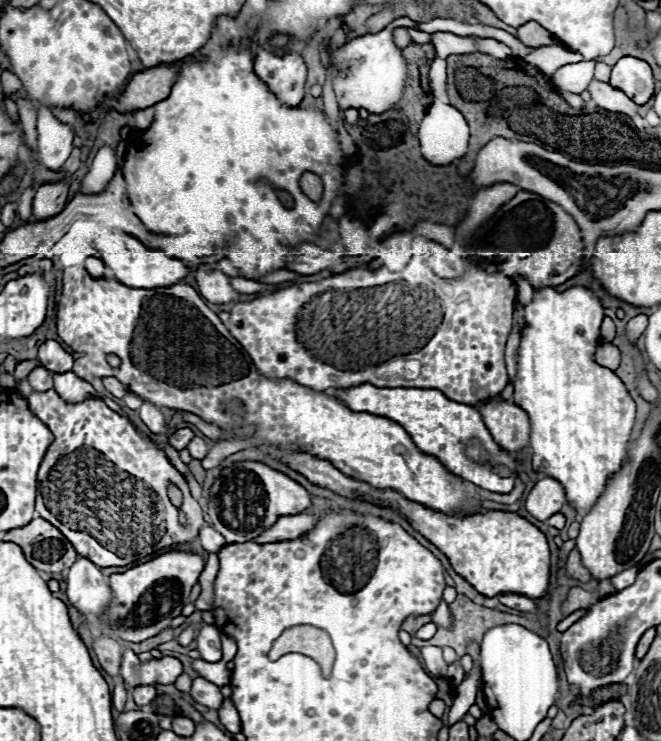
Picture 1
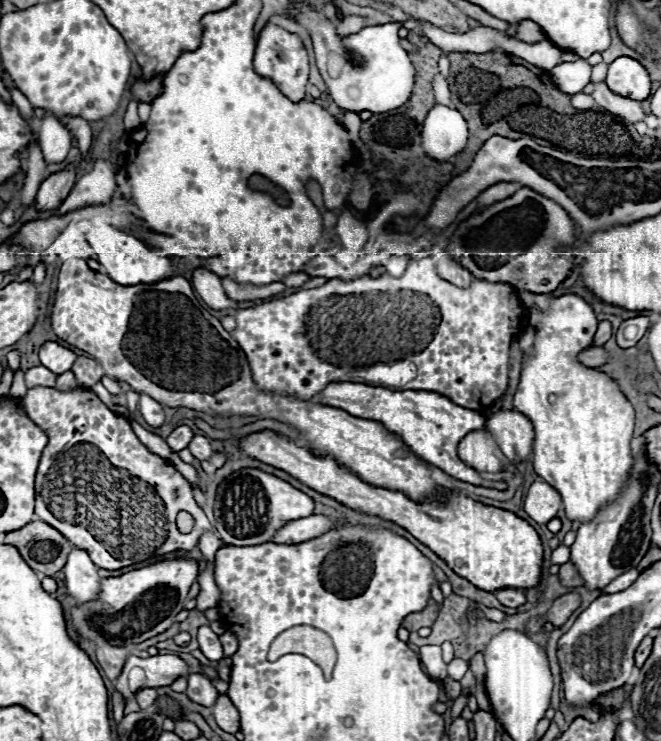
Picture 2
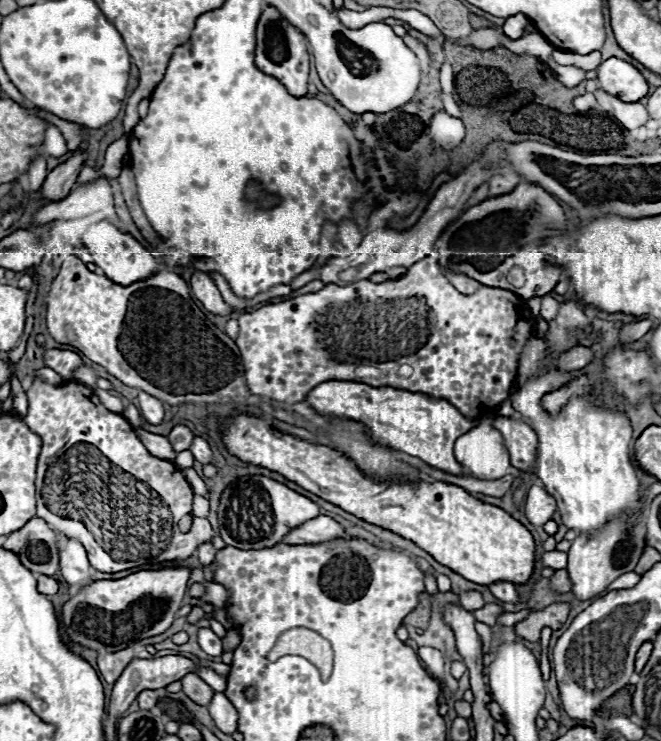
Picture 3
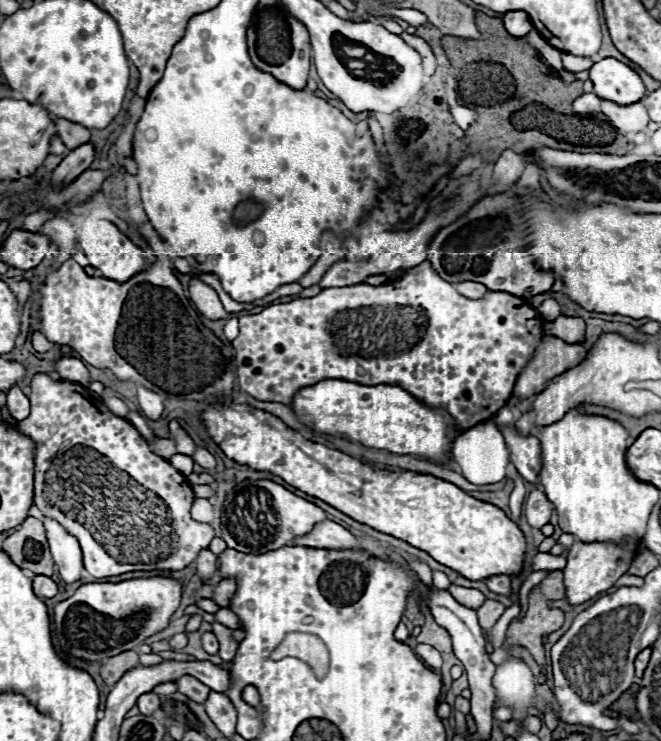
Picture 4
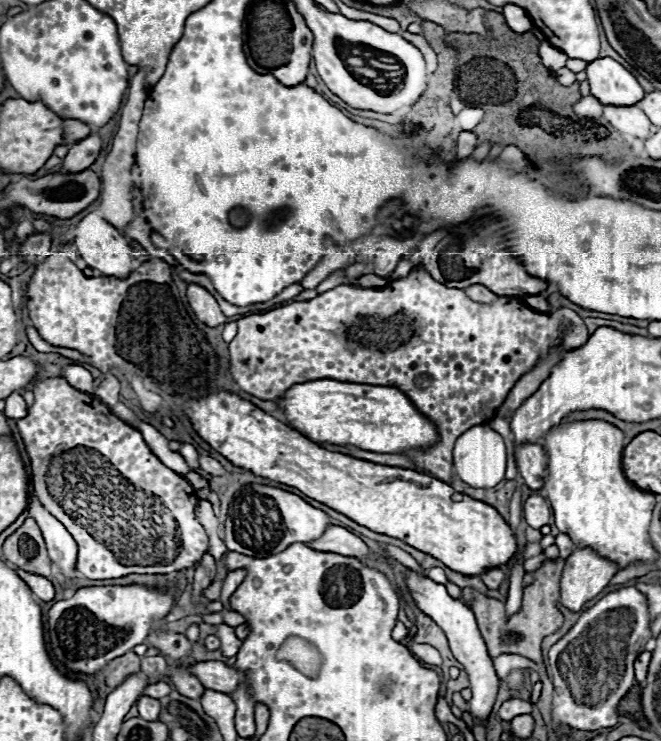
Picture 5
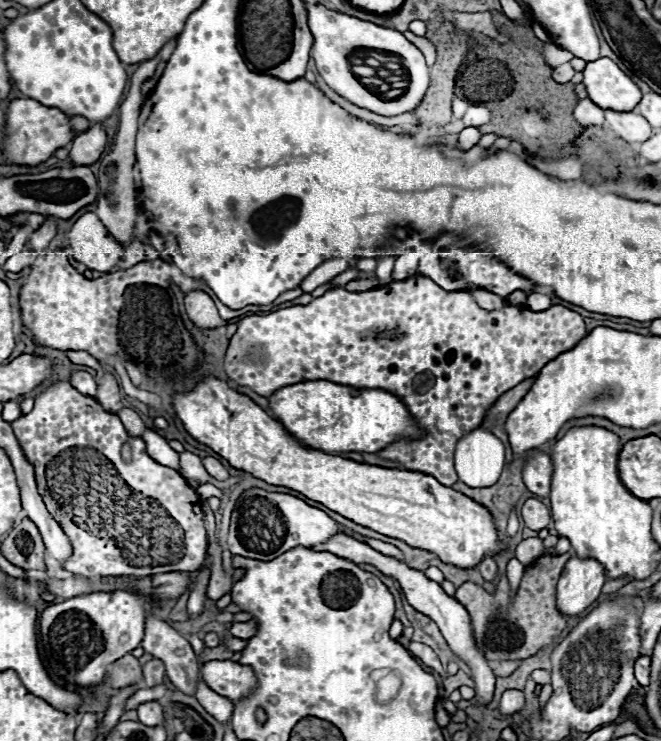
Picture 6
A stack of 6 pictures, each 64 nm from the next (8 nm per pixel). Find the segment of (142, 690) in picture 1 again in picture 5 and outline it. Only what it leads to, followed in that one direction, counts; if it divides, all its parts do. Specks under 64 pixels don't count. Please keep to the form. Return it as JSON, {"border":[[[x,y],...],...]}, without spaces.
{"border":[[[142,696],[142,698],[138,698],[136,706],[138,706],[138,712],[140,712],[140,718],[144,718],[144,720],[156,720],[158,718],[160,702],[156,698]]]}

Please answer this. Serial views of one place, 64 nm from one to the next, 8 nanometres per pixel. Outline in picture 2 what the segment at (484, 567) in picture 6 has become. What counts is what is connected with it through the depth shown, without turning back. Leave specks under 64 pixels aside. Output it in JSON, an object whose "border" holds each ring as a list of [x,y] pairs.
{"border":[[[502,588],[502,590],[496,590],[494,594],[496,594],[496,598],[498,598],[504,606],[510,606],[510,608],[518,608],[518,606],[524,606],[524,604],[526,604],[526,596],[524,596],[520,590]]]}

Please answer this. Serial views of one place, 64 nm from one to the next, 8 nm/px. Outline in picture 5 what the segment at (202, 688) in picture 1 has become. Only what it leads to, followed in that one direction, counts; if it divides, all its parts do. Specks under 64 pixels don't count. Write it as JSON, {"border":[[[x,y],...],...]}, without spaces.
{"border":[[[170,668],[170,680],[176,686],[176,690],[186,696],[186,698],[194,698],[200,700],[204,694],[204,686],[200,684],[200,680],[196,676],[192,676],[186,668]]]}

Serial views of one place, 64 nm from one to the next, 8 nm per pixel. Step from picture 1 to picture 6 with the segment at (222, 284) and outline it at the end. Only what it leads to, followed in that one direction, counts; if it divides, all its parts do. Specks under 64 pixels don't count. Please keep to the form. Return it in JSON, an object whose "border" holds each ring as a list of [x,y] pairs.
{"border":[[[192,290],[186,294],[186,312],[190,316],[190,320],[200,326],[200,328],[218,328],[224,326],[224,320],[220,318],[214,300],[202,292],[202,290]]]}

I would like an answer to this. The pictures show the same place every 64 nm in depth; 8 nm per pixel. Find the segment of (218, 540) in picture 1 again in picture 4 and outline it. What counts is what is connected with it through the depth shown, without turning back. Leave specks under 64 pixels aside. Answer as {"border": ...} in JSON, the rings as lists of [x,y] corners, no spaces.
{"border":[[[204,548],[204,550],[198,554],[196,564],[198,564],[198,572],[196,572],[196,574],[198,574],[202,580],[208,580],[208,578],[212,578],[212,574],[216,572],[216,554],[210,552],[208,548]]]}

